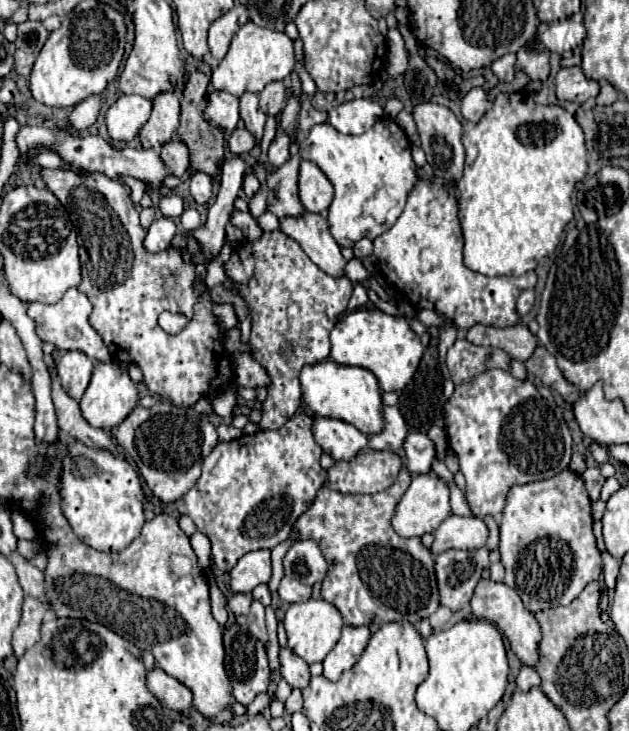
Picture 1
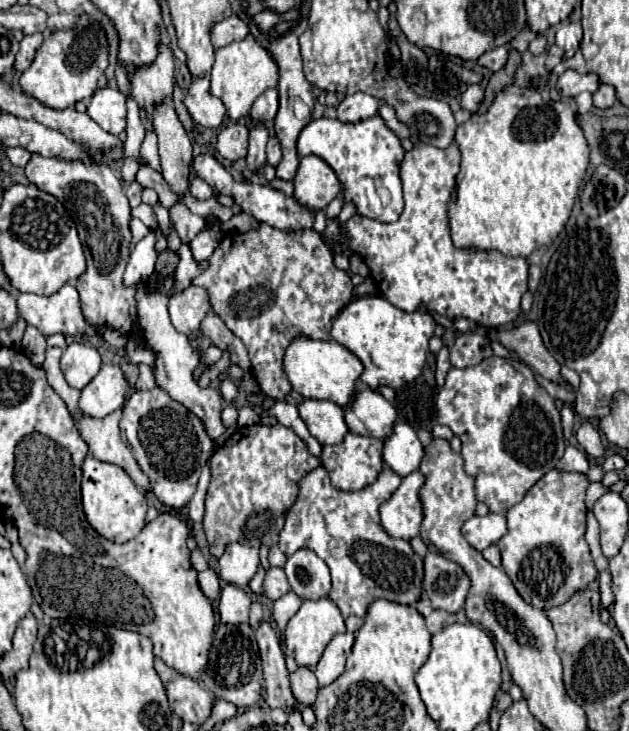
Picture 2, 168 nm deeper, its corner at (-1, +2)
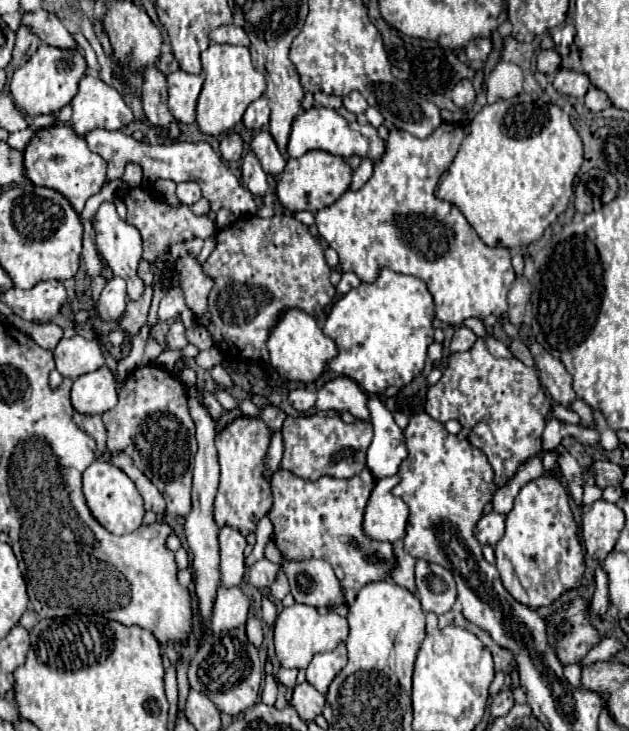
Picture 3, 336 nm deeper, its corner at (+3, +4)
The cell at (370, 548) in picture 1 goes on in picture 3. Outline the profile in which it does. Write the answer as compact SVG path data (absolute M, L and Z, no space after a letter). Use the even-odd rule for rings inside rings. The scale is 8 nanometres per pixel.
M278 469L272 475L272 509L268 513L274 525L274 543L282 551L284 559L324 559L332 565L336 577L342 581L346 603L352 605L356 593L372 583L388 579L394 567L394 553L390 543L372 541L362 529L364 507L376 485L376 479L368 469L350 479L320 477L318 481L306 481L294 473Z

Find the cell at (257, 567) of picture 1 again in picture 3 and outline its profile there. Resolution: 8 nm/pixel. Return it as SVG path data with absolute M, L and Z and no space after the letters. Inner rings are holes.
M222 527L218 533L220 539L220 571L222 587L236 587L244 577L244 547L246 539L240 531L232 527Z

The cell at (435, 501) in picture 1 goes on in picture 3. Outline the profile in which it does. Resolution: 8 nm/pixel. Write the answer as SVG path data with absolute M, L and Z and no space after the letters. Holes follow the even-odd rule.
M398 475L384 477L376 481L376 487L364 509L364 533L374 541L394 543L404 537L408 507L400 497L394 497L390 491L400 481Z

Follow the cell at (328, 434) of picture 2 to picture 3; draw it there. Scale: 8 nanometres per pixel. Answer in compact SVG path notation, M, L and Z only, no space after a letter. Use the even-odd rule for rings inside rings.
M298 387L288 391L288 401L294 405L294 409L298 411L308 411L312 409L312 405L316 403L316 393L312 389L306 387Z

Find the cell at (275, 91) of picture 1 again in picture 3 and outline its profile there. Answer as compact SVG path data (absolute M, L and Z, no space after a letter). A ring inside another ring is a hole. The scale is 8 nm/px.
M260 97L260 99L256 99L254 103L248 105L242 121L248 129L260 131L268 125L268 119L270 119L270 103L268 103L266 97Z

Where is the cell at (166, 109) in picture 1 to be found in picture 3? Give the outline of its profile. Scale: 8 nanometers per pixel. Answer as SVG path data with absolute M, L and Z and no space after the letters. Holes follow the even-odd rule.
M110 1L102 25L110 37L110 43L114 47L114 55L122 67L136 71L136 69L144 69L146 65L154 65L154 61L160 55L162 37L144 9L136 7L132 1Z

